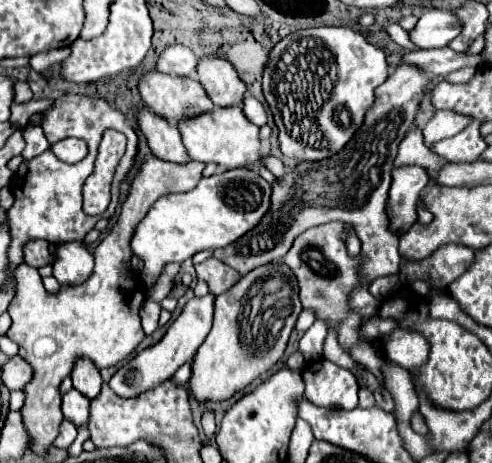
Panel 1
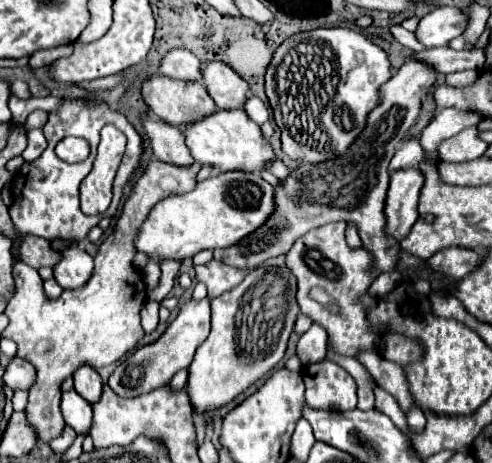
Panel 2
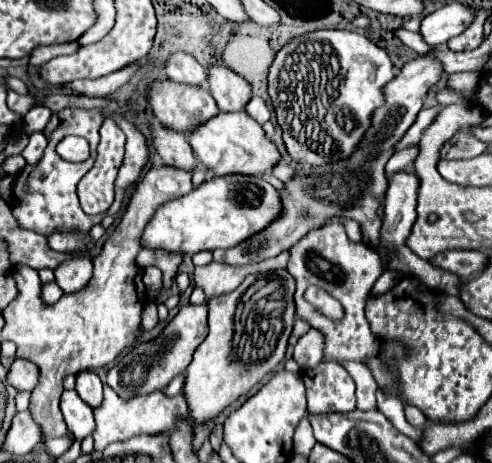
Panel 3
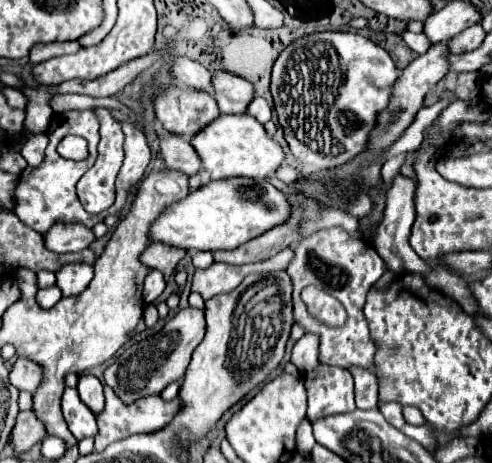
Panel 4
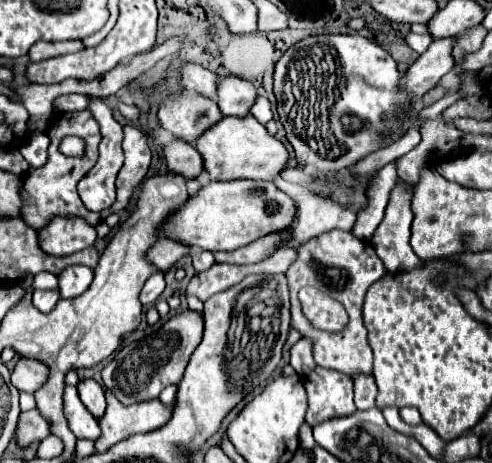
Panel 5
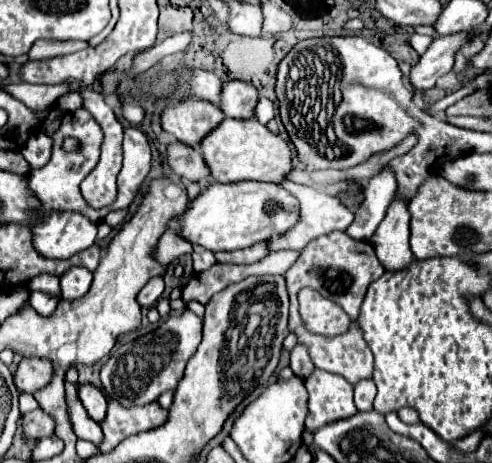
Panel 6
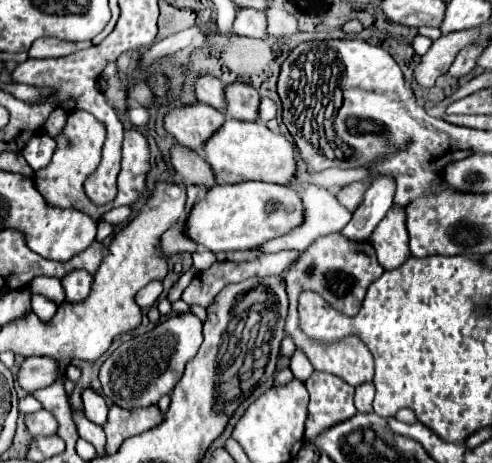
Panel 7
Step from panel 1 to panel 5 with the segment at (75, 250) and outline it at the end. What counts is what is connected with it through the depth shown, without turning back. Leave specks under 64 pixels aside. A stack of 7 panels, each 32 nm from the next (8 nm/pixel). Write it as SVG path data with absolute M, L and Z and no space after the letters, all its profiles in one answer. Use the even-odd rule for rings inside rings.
M68 266L58 274L58 288L62 298L80 296L92 282L92 268L86 266Z

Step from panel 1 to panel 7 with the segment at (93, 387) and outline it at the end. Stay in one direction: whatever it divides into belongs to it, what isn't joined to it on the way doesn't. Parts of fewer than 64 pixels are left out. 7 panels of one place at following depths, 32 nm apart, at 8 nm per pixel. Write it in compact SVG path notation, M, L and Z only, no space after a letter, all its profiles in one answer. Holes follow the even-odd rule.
M84 388L82 390L82 404L84 404L84 412L88 416L88 420L92 420L94 424L104 424L106 414L108 414L108 406L106 400L92 388Z

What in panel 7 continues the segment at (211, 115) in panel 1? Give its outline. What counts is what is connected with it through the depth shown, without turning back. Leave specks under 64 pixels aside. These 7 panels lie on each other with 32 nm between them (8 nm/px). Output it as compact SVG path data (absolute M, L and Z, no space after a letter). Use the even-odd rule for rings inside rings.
M226 120L204 144L206 162L214 170L218 184L236 184L244 180L260 180L274 184L288 184L296 172L294 146L282 134L270 132L262 122Z

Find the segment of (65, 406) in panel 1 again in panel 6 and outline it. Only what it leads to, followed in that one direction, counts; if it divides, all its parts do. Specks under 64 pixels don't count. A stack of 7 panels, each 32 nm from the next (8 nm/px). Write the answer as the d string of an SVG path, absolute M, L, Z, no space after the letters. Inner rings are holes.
M66 382L66 404L68 404L68 416L70 416L70 422L72 422L72 430L78 438L82 440L90 440L94 444L100 444L102 440L102 430L100 430L100 424L94 422L86 408L82 406L82 402L78 400L78 390L74 384Z

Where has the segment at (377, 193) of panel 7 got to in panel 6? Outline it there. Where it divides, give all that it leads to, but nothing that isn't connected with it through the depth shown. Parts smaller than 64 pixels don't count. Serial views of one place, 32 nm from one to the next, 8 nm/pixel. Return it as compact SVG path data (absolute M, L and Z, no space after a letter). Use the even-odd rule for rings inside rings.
M382 168L374 178L370 178L364 188L364 202L356 210L356 218L346 230L356 240L370 240L378 224L382 222L388 204L396 192L396 174L392 168Z

